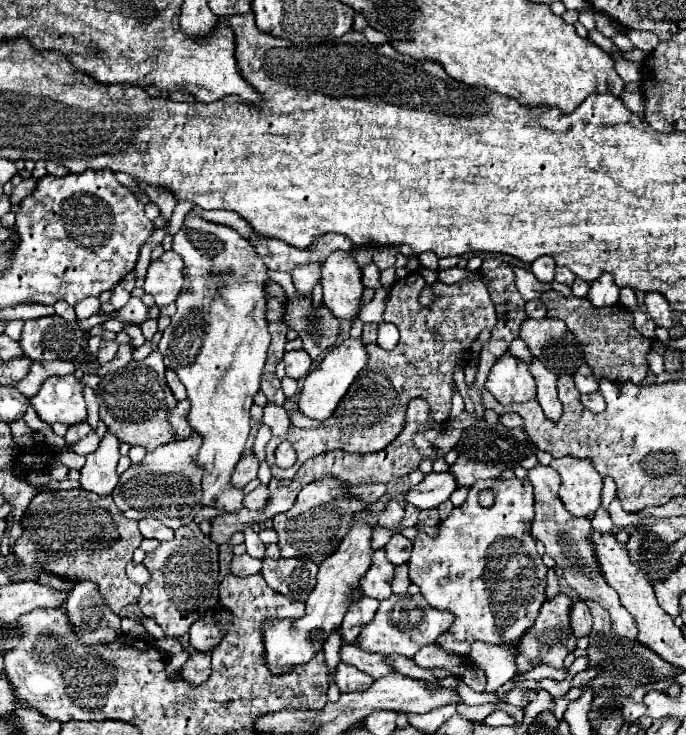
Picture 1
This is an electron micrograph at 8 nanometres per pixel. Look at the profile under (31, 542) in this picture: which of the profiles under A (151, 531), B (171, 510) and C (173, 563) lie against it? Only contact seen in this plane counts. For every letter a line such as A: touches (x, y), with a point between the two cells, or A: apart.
A: touches (139, 530)
B: touches (121, 512)
C: touches (140, 593)

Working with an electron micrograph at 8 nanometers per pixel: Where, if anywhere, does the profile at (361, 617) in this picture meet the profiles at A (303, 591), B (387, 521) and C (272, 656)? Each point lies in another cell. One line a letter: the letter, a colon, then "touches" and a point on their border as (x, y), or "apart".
A: apart
B: apart
C: touches (343, 618)

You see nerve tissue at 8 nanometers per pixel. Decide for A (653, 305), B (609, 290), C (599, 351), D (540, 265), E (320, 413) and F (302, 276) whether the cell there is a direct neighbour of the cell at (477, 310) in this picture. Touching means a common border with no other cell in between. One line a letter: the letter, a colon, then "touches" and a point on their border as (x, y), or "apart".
A: apart
B: apart
C: apart
D: apart
E: touches (353, 380)
F: apart

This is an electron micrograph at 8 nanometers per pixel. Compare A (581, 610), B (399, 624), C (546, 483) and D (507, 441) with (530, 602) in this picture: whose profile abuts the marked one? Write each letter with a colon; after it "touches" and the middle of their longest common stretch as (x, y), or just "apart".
A: apart
B: touches (438, 610)
C: touches (533, 509)
D: touches (483, 479)

